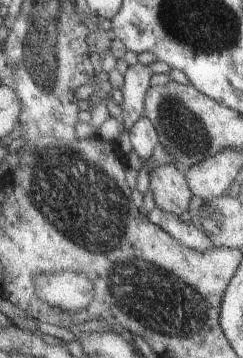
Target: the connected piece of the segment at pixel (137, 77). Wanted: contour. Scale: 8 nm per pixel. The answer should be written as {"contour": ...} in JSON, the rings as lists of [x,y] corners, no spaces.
{"contour":[[[139,62],[131,64],[125,72],[121,88],[123,105],[119,118],[127,130],[145,115],[146,93],[151,87],[151,79],[155,74],[148,65]]]}

